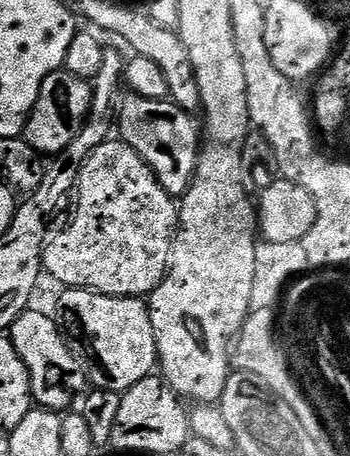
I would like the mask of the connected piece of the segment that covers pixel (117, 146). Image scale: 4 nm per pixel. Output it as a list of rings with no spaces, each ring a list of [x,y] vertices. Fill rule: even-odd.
[[[108,141],[100,145],[88,157],[88,161],[82,167],[82,172],[78,175],[78,185],[76,188],[76,199],[78,195],[78,208],[74,211],[74,220],[67,225],[66,231],[62,231],[58,236],[51,238],[47,242],[46,249],[42,253],[42,265],[45,274],[51,275],[66,289],[85,289],[87,291],[97,291],[99,295],[125,295],[127,297],[146,297],[151,291],[155,291],[162,279],[166,275],[166,268],[170,265],[170,244],[173,243],[175,234],[180,222],[180,207],[156,181],[152,169],[140,156],[135,153],[127,143],[121,141]]]

